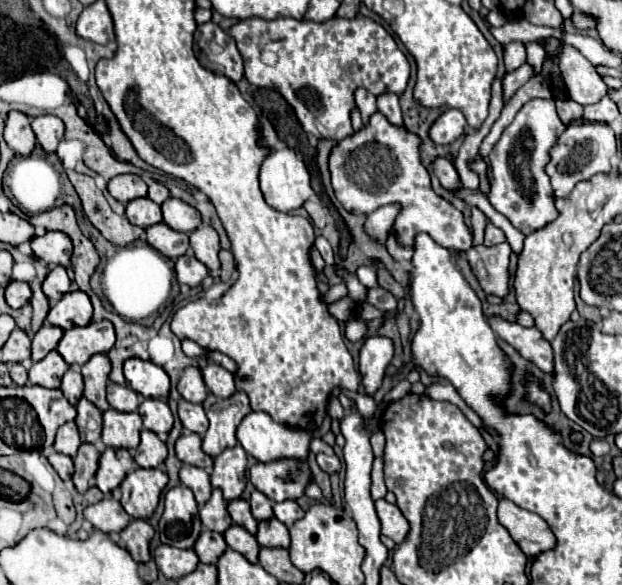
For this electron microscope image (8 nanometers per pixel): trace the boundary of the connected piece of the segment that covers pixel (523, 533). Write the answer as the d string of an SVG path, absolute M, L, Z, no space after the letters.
M500 499L498 521L510 531L514 541L528 557L540 555L542 551L550 551L556 547L556 539L548 523L540 515L526 511L508 499Z

